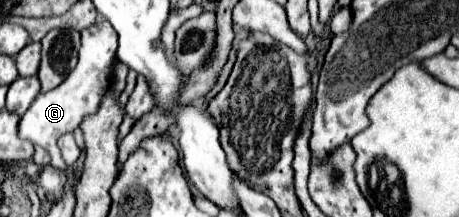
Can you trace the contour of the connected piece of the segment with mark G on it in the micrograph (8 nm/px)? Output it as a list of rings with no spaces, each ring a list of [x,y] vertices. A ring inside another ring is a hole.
[[[98,20],[90,28],[82,30],[82,48],[80,48],[76,68],[68,74],[68,78],[58,88],[44,92],[44,94],[38,94],[36,100],[32,102],[32,106],[26,110],[26,114],[20,120],[20,126],[18,126],[20,138],[30,140],[32,144],[40,144],[42,148],[46,148],[52,156],[50,164],[54,168],[66,170],[66,162],[62,160],[62,154],[56,146],[56,140],[62,134],[78,128],[82,118],[86,114],[92,114],[92,110],[98,108],[102,94],[110,86],[110,66],[116,58],[116,46],[118,46],[116,40],[118,40],[118,36],[114,34],[114,28],[106,20]]]

